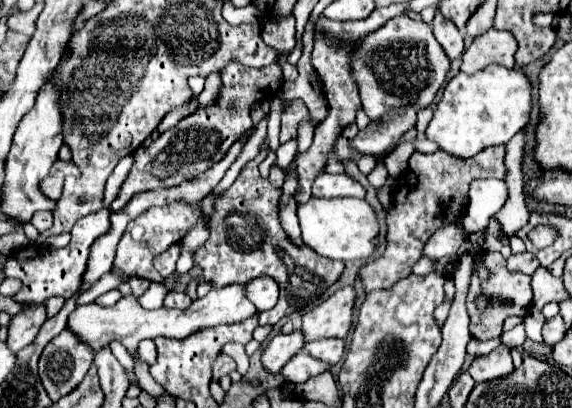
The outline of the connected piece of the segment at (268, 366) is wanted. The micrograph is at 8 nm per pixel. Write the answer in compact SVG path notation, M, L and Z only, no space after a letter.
M299 330L291 332L291 334L277 334L271 338L271 342L267 344L267 348L261 354L261 364L267 372L277 374L279 368L283 368L283 364L287 364L287 360L291 360L291 356L295 356L295 352L299 352L303 348L303 336Z

